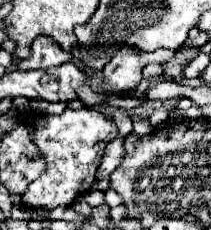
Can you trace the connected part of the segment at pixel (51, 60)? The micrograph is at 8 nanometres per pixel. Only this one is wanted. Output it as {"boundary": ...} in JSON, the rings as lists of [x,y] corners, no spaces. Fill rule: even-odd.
{"boundary":[[[38,35],[32,43],[32,55],[20,61],[20,69],[48,69],[70,61],[70,55],[48,35]]]}

